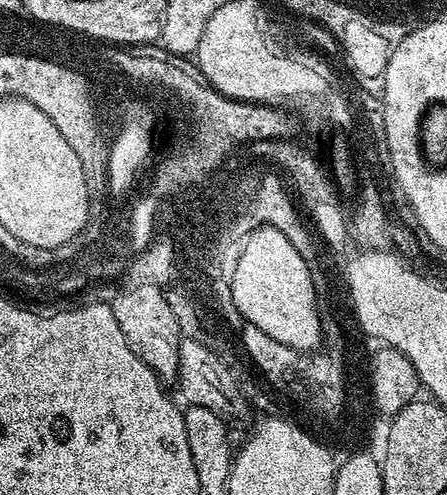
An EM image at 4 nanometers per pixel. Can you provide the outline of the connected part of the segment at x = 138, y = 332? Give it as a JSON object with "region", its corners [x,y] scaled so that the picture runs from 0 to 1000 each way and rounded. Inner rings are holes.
{"region":[[[311,582],[311,590],[293,590],[293,598],[264,600],[246,612],[253,642],[262,642],[262,659],[271,659],[271,675],[280,675],[280,691],[289,691],[289,707],[306,707],[315,715],[315,731],[333,739],[367,772],[389,770],[400,756],[400,703],[405,673],[396,642],[374,630],[374,612],[365,610],[367,596],[347,590],[347,582]],[[351,683],[365,683],[365,711],[351,711]]]}

